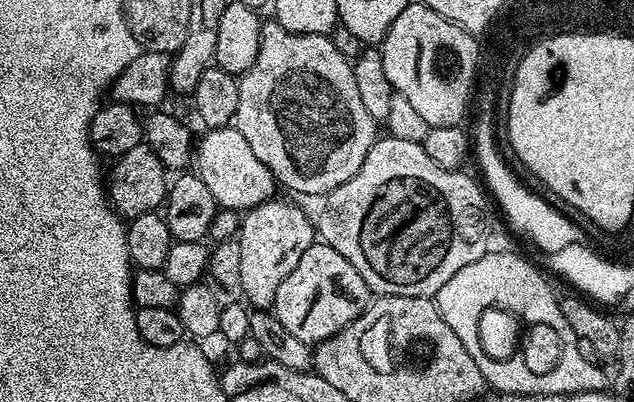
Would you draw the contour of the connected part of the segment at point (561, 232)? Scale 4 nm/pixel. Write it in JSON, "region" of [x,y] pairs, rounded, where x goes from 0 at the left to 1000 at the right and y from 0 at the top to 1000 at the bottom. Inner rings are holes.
{"region":[[[776,291],[757,294],[756,301],[746,303],[744,346],[752,358],[752,413],[763,425],[763,435],[768,438],[773,455],[771,483],[782,505],[785,500],[806,565],[833,590],[860,632],[893,619],[896,609],[916,602],[921,587],[916,585],[913,565],[861,502],[853,483],[839,473],[826,450],[823,455],[801,415],[782,356],[782,316],[782,299]],[[779,455],[785,455],[785,460],[779,465]],[[826,490],[836,490],[836,500],[842,500],[839,515],[830,510],[830,525],[823,525],[823,515],[820,515],[820,510],[826,510]]]}

